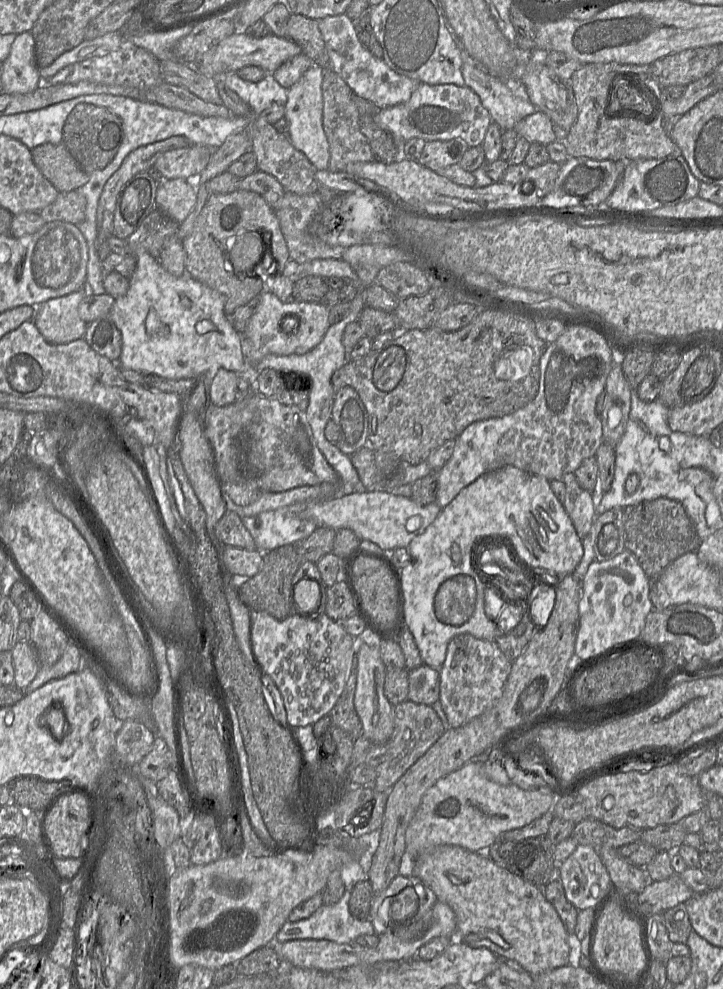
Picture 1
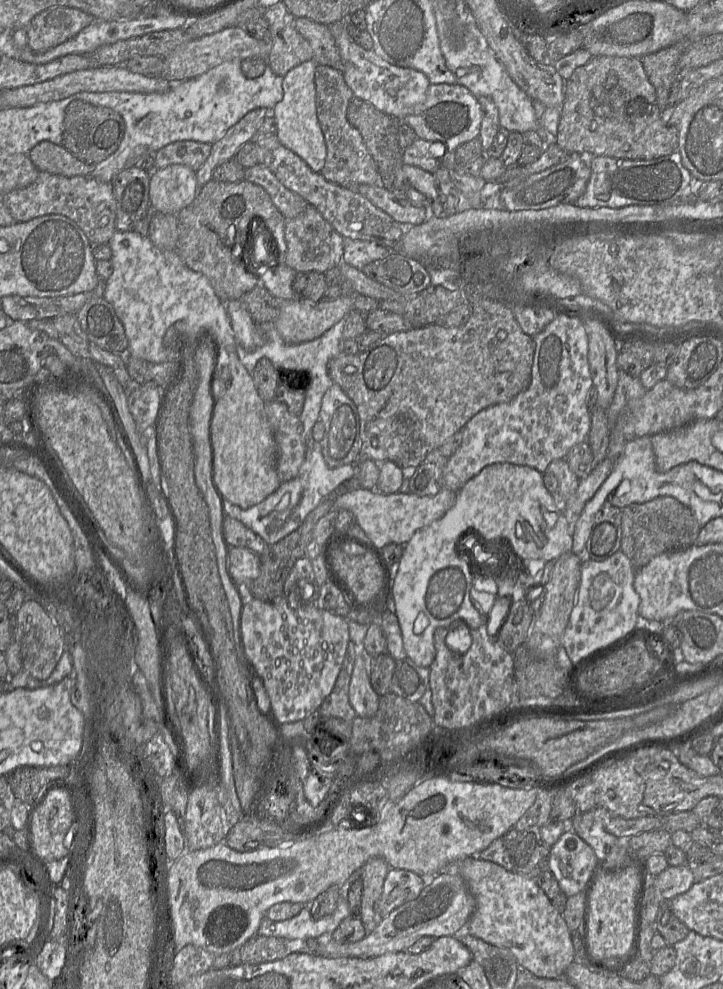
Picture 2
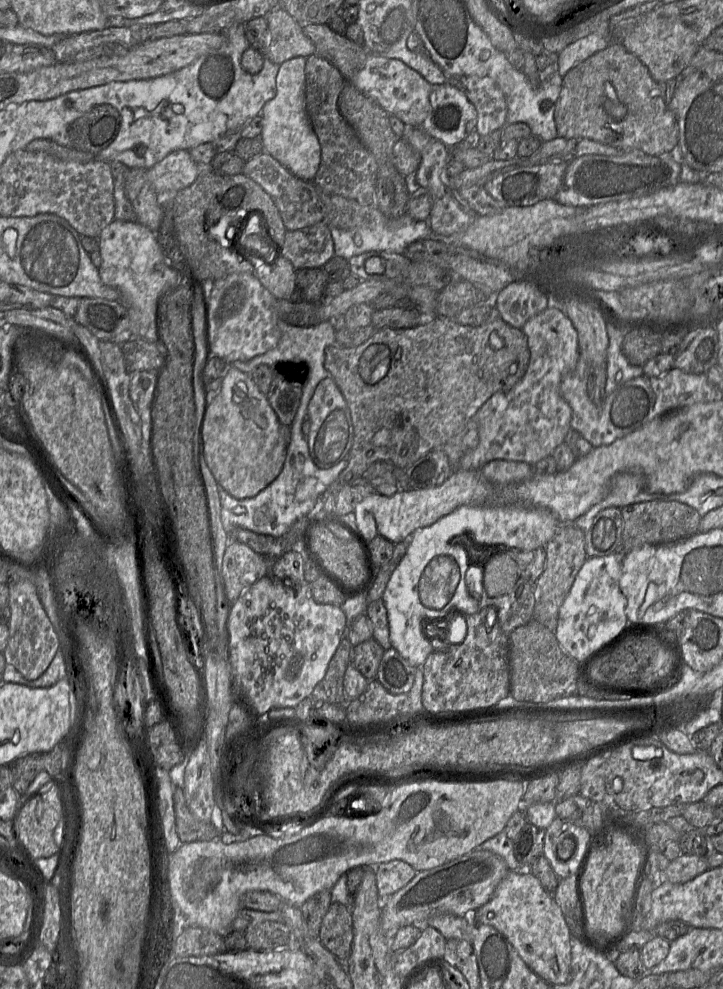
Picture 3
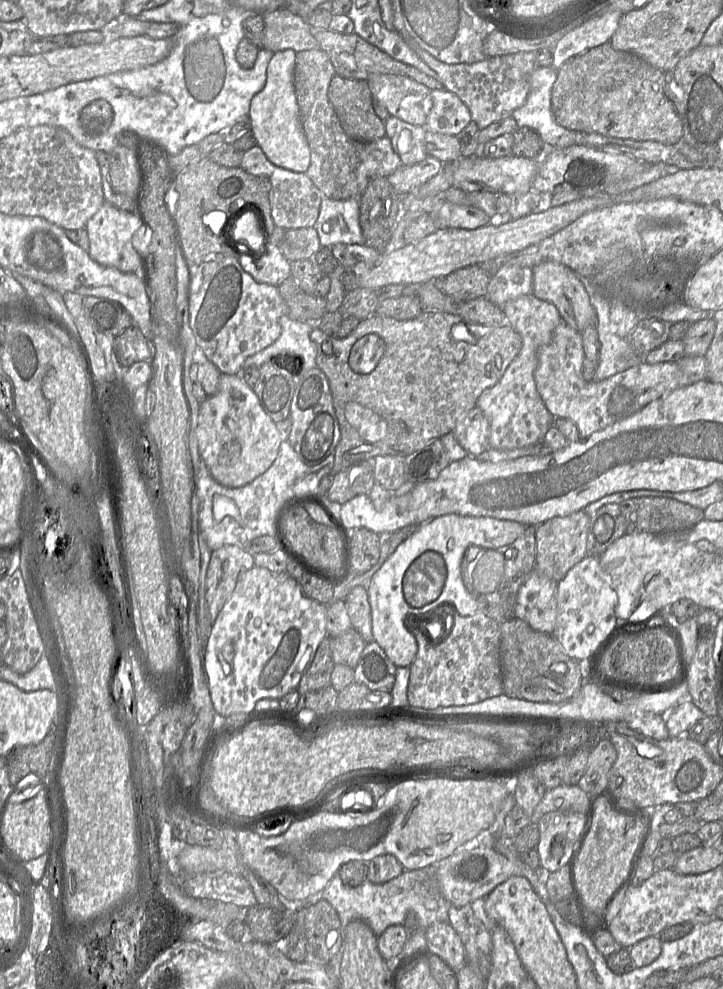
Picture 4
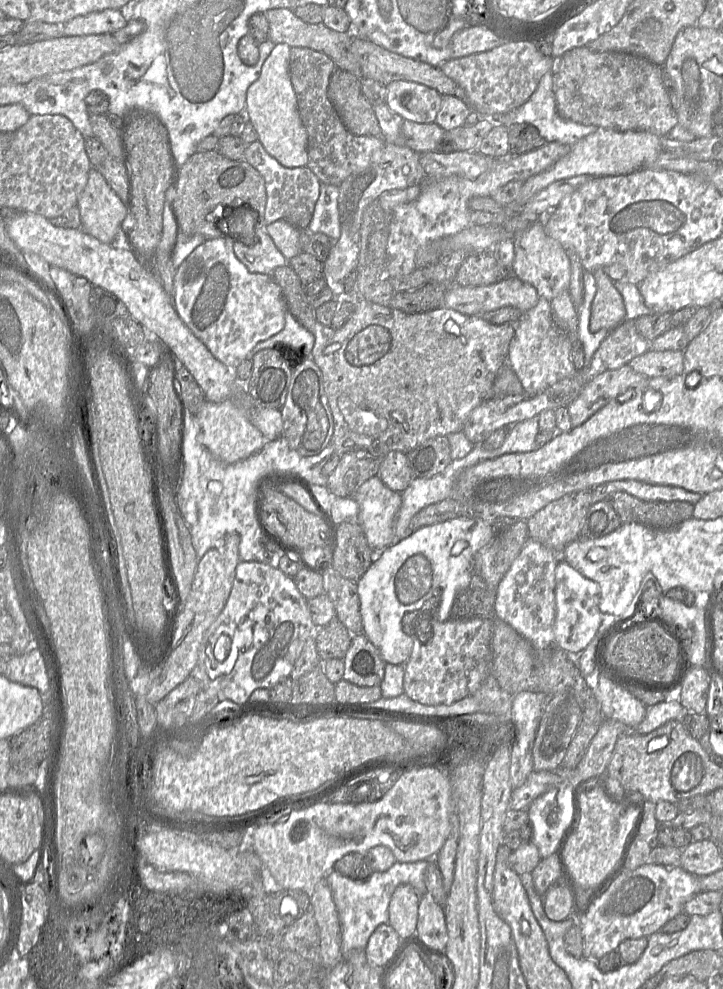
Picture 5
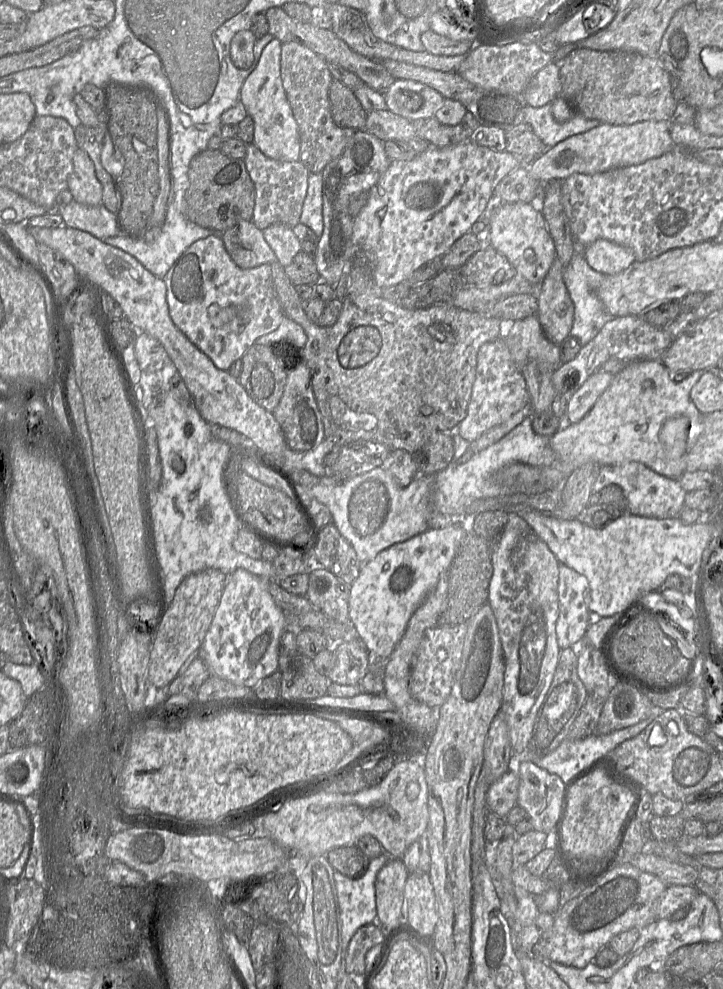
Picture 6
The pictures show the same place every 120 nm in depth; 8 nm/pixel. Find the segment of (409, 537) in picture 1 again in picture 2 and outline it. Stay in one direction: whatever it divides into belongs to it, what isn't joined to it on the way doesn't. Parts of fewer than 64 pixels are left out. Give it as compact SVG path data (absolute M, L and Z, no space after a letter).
M358 487L343 495L339 495L335 499L332 509L336 511L342 509L350 511L354 515L354 521L361 527L359 530L365 532L371 543L380 549L388 544L405 545L416 531L440 519L454 505L456 496L457 492L444 487L434 496L418 496L412 493L403 494L400 492L383 494L376 489Z

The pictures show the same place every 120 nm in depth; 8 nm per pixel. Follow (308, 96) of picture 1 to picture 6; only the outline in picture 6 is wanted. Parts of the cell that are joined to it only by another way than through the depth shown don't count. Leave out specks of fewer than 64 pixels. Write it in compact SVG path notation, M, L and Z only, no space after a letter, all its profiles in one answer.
M273 38L263 49L255 69L240 90L240 102L254 122L253 144L267 157L282 161L299 161L298 125L283 88L280 73L281 41Z

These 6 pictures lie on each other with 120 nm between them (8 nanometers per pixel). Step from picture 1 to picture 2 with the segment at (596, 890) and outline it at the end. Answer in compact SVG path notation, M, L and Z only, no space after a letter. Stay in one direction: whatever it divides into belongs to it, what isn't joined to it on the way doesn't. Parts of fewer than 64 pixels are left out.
M573 831L564 832L558 841L550 848L549 870L559 883L567 897L580 892L583 897L589 886L594 882L593 876L599 867L599 861L593 849Z

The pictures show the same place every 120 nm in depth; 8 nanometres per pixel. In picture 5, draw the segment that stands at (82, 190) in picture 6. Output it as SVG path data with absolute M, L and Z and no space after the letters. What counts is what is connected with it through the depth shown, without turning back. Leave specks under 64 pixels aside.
M93 167L77 206L82 229L105 244L115 241L122 222L127 215L131 215L130 206L122 202L100 172Z

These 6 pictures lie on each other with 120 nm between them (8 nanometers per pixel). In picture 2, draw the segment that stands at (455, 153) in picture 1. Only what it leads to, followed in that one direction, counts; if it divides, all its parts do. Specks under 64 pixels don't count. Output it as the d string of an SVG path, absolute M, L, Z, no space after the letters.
M417 138L402 151L402 161L434 174L443 165L446 150L443 142Z

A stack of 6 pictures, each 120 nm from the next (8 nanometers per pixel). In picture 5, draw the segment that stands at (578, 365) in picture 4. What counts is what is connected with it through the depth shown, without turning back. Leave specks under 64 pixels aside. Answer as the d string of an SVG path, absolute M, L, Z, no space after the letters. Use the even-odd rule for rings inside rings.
M540 297L538 303L523 313L515 324L515 333L509 344L507 365L516 373L524 392L530 395L544 391L577 370L571 359L570 336L554 321L550 302L545 298ZM624 365L614 370L608 370L590 380L582 389L579 396L568 405L572 427L581 426L593 414L608 403L617 400L625 402L630 400L637 392L644 390L650 378L635 372L629 365Z

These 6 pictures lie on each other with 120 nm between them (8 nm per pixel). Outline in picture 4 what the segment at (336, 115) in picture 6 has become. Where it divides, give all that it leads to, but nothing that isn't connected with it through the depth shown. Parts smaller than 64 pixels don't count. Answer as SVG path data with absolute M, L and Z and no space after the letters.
M335 74L328 99L346 134L359 142L370 142L385 136L385 121L376 114L367 81Z

